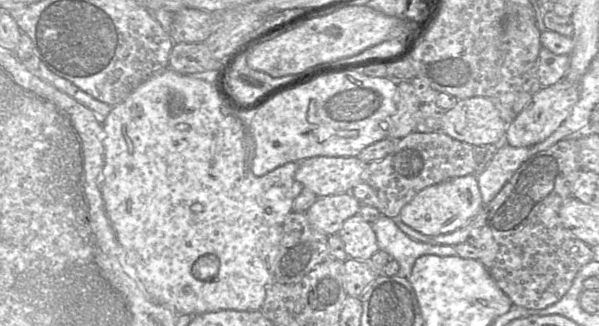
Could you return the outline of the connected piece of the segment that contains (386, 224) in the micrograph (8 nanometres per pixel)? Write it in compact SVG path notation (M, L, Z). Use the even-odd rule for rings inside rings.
M381 215L371 223L379 250L387 252L399 263L398 275L409 278L417 258L423 255L455 256L452 245L433 243L433 236L424 235L404 224L399 218Z

